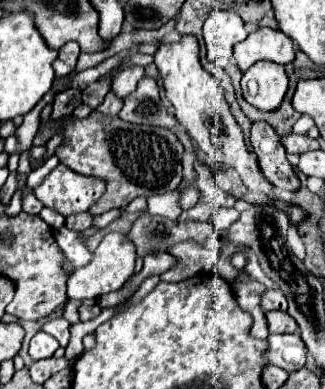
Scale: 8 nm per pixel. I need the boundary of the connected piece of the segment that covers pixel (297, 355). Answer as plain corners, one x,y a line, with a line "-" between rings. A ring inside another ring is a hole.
271,334
267,338
265,360
287,372
295,372
305,366
307,346
301,334

